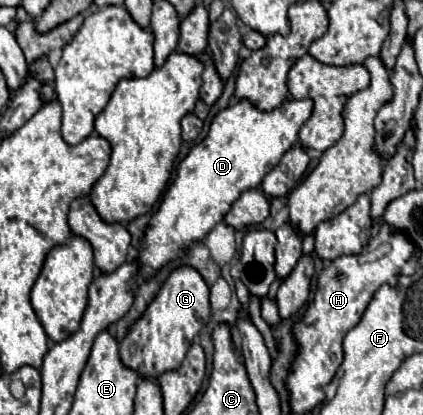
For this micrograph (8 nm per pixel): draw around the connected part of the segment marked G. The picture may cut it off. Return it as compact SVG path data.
M180 267L170 273L160 287L156 299L148 305L144 315L130 327L130 333L120 343L120 361L124 367L136 371L144 379L156 379L164 371L180 367L192 339L210 319L210 289L192 267Z

